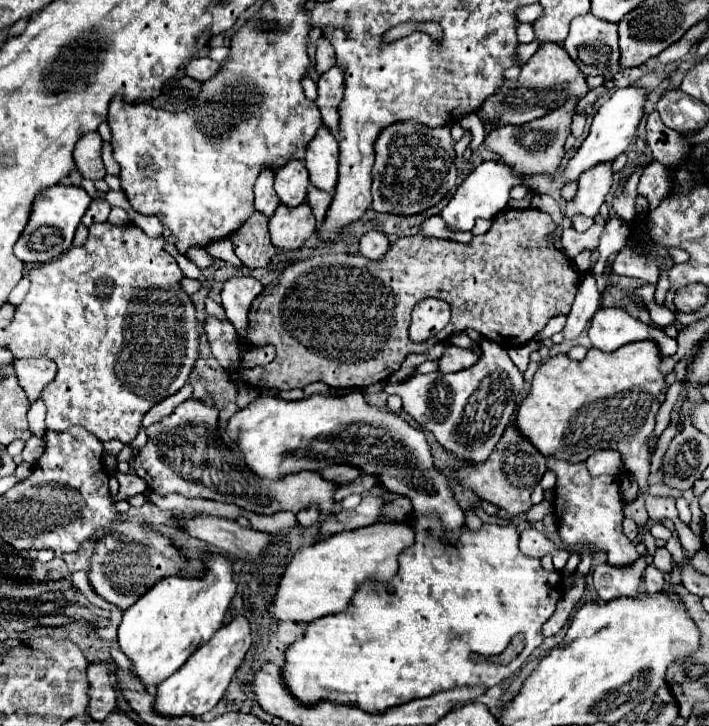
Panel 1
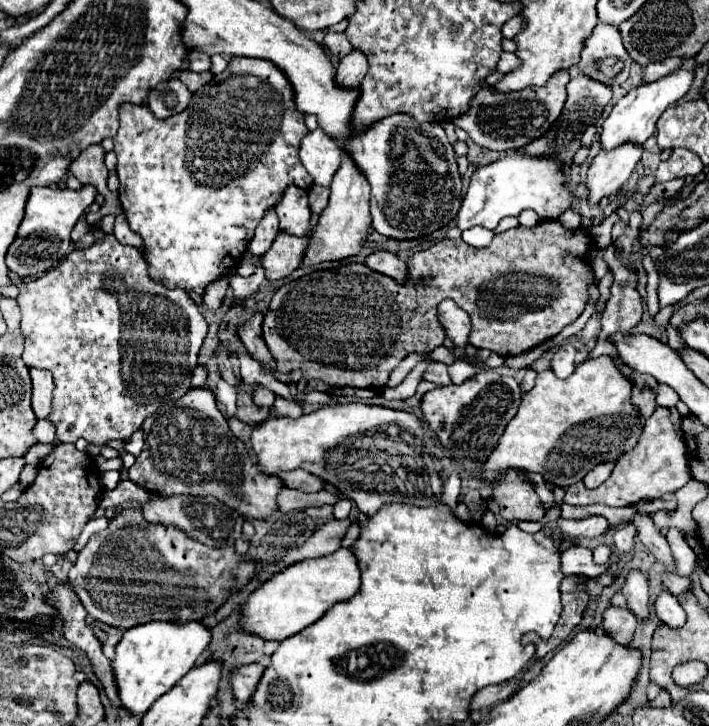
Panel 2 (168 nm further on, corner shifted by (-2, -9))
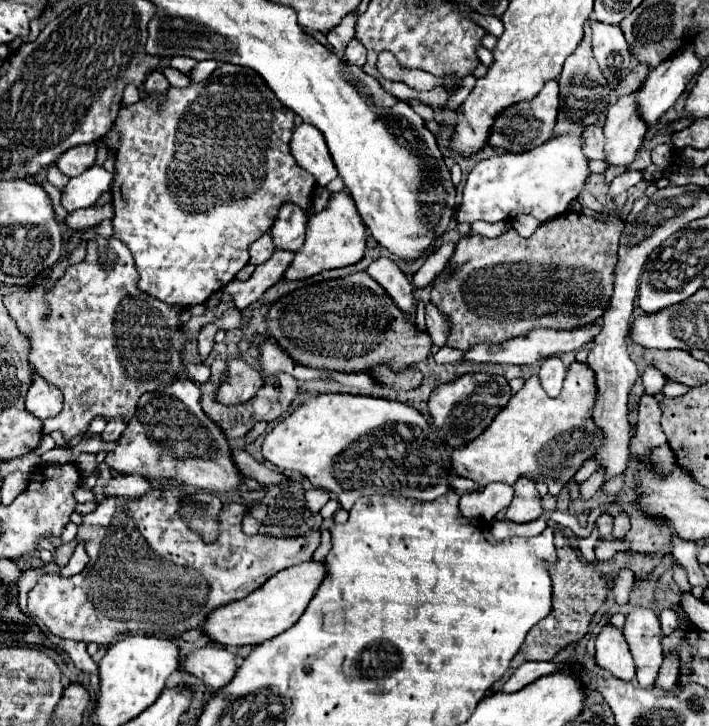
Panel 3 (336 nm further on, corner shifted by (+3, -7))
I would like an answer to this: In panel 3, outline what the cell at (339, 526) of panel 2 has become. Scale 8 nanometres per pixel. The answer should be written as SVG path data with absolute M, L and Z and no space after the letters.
M156 488L156 492L140 498L106 498L98 504L98 508L84 516L84 524L78 528L78 536L70 544L62 544L54 562L58 566L66 566L76 544L84 544L90 562L86 568L72 576L44 576L28 594L28 610L32 616L40 618L48 626L48 630L62 638L96 642L100 646L116 642L118 634L126 632L164 632L178 634L184 630L192 630L210 616L220 606L226 606L234 600L248 596L254 588L262 586L276 572L306 562L312 558L316 548L320 546L320 530L310 530L298 538L266 538L266 536L244 536L240 530L246 506L244 504L224 504L220 514L220 536L212 544L204 544L200 534L192 532L178 516L176 500L182 496L176 488Z

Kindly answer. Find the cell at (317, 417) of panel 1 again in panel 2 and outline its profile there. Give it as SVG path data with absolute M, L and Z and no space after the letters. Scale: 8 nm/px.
M341 402L335 406L321 406L315 412L303 414L297 420L291 418L269 418L255 426L251 434L251 444L257 454L259 466L267 474L277 474L281 470L303 468L327 484L333 484L345 498L357 504L363 514L375 514L383 504L403 502L413 506L435 506L447 504L457 506L459 496L459 472L455 462L423 426L421 418L411 412L391 410L385 406L369 406L361 402Z

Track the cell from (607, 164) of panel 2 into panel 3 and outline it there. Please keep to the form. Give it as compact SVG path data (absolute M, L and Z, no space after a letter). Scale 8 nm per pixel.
M622 96L614 106L608 108L604 124L606 164L628 168L636 158L646 130L648 126L632 108L632 96Z

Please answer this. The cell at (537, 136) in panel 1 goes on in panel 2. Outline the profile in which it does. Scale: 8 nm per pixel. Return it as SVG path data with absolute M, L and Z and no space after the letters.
M581 72L569 80L567 94L569 94L569 98L567 98L567 102L563 106L563 112L557 118L557 122L553 122L553 126L549 128L549 132L545 136L537 138L537 142L531 142L529 146L523 148L523 152L527 156L551 156L551 158L559 158L565 164L569 164L571 158L573 158L573 154L581 146L581 140L579 138L583 136L583 132L591 124L595 124L601 118L603 108L611 100L611 88L609 86L605 86L605 84L597 82L595 78L589 78L587 74L581 74Z

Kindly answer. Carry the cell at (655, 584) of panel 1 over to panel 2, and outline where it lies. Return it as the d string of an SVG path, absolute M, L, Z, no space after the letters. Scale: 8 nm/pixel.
M663 590L655 602L657 618L663 620L669 628L681 628L685 624L685 610L679 606L677 598Z

